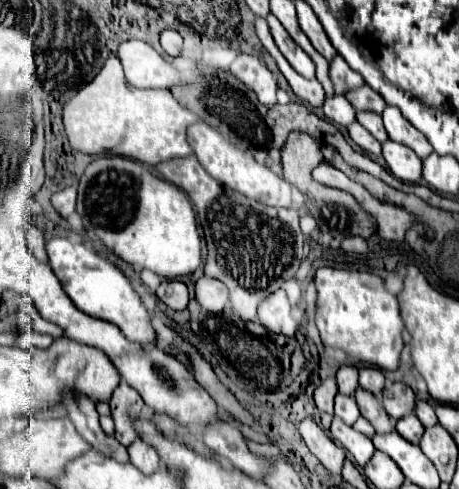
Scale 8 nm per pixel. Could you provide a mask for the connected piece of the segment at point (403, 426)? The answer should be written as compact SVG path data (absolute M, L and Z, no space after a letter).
M407 414L401 420L397 420L397 432L411 444L419 444L423 430L425 428L423 428L423 424L419 424L419 418L415 414Z

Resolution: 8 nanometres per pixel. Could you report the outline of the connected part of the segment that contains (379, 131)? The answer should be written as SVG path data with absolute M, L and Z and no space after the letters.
M357 112L357 122L361 126L365 126L379 142L389 140L389 136L387 136L387 132L383 128L383 120L381 120L379 114L375 114L375 112Z

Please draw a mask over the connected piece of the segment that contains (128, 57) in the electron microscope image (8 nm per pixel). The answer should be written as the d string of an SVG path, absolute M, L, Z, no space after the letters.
M123 40L117 48L117 58L125 70L125 78L137 88L171 88L185 82L171 64L167 64L147 42Z

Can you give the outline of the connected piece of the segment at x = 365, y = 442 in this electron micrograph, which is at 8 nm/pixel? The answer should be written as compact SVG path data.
M333 418L333 424L331 424L331 436L355 458L355 462L359 464L359 466L365 466L367 462L369 462L369 458L371 458L371 454L375 452L375 446L373 446L373 442L367 438L367 436L363 436L361 432L357 432L357 430L353 430L351 426L347 426L341 418Z

